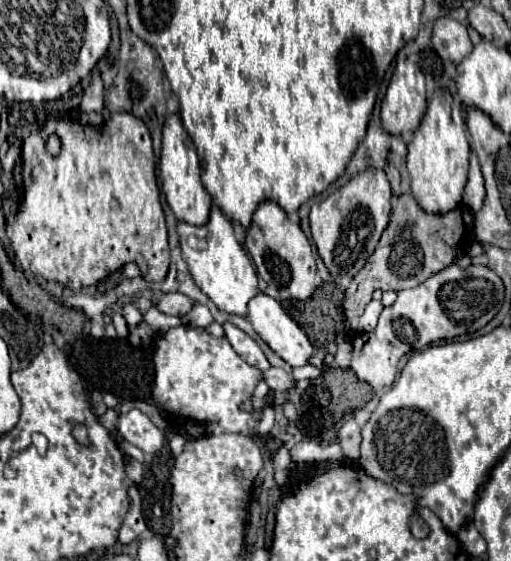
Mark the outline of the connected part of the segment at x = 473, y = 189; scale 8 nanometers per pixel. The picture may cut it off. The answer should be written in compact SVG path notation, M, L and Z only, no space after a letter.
M471 154L471 168L469 168L469 180L463 192L463 202L469 208L481 208L485 198L485 188L483 188L483 176L481 176L481 168L477 162L477 156Z

